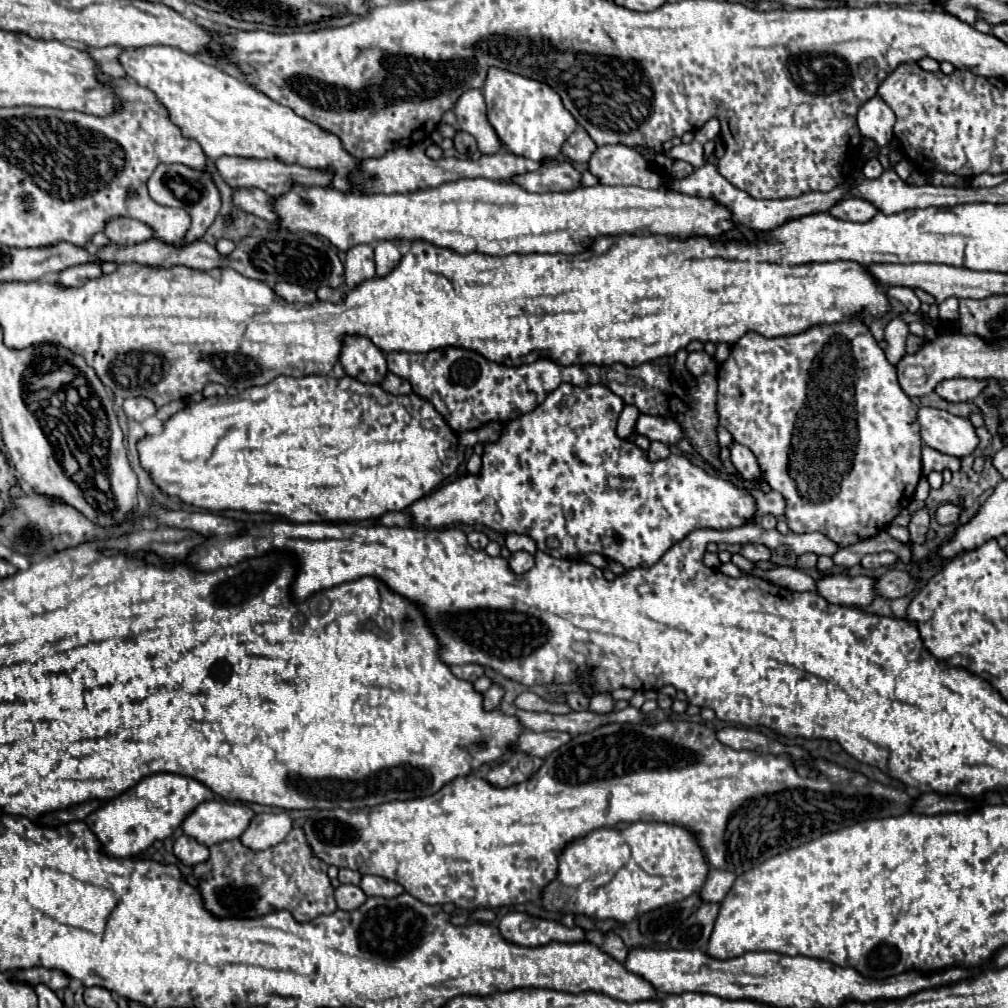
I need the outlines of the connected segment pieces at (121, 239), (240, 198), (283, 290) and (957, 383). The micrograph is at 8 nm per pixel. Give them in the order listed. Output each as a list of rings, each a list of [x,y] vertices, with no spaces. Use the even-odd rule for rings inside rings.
[[[114,217],[110,221],[106,221],[104,227],[104,235],[112,241],[112,243],[120,243],[120,245],[134,245],[134,243],[142,243],[148,241],[154,231],[136,221],[136,219],[128,219],[128,217]]]
[[[244,187],[244,189],[234,189],[232,191],[232,201],[236,207],[240,207],[246,213],[252,213],[256,217],[262,217],[270,223],[276,221],[274,211],[270,209],[272,197],[268,197],[264,191],[256,187]]]
[[[278,281],[274,285],[274,293],[290,303],[314,303],[316,301],[316,293],[312,289],[306,289],[306,287],[300,287],[300,285],[292,285],[292,283],[286,283],[286,281]]]
[[[946,379],[936,385],[934,393],[950,403],[960,403],[976,399],[986,387],[988,387],[986,379]]]

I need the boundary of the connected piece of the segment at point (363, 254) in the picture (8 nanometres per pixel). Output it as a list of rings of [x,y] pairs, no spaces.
[[[356,245],[346,253],[346,285],[348,289],[360,285],[364,279],[372,279],[374,273],[374,251],[372,245]]]

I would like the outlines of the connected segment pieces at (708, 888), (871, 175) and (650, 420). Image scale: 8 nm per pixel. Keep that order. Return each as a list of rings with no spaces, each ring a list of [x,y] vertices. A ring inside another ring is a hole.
[[[710,869],[708,871],[708,879],[700,891],[700,895],[704,895],[704,901],[722,901],[730,887],[734,885],[736,881],[736,875],[732,875],[730,871],[720,871],[720,869]]]
[[[868,159],[862,171],[864,171],[864,175],[866,175],[868,179],[876,179],[876,177],[880,177],[880,173],[882,173],[884,169],[882,169],[882,165],[880,165],[878,159]]]
[[[640,415],[636,423],[636,433],[646,435],[650,441],[662,441],[666,445],[674,445],[680,439],[684,439],[682,425],[672,417],[652,417],[652,415]]]

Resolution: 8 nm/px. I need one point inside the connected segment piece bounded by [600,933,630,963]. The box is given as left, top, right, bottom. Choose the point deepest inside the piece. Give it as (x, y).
(613, 944)

